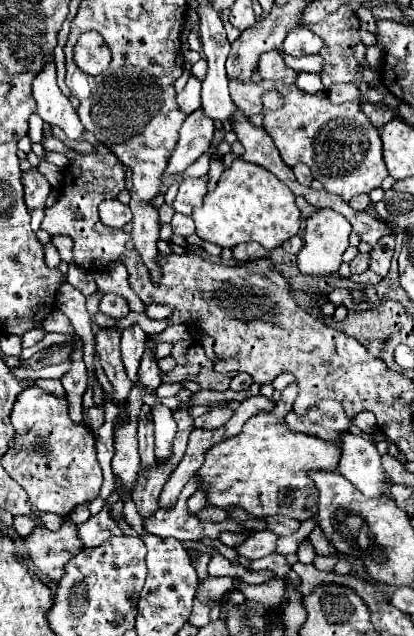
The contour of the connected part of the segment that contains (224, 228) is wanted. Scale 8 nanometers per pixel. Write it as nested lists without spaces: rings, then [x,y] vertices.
[[[236,159],[220,177],[214,191],[208,191],[202,207],[192,213],[196,235],[220,247],[256,241],[272,251],[300,231],[300,211],[294,203],[294,193],[268,169]]]

